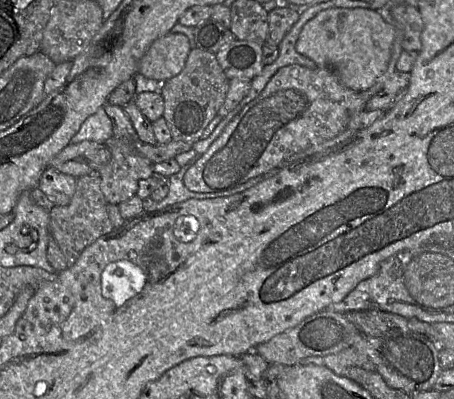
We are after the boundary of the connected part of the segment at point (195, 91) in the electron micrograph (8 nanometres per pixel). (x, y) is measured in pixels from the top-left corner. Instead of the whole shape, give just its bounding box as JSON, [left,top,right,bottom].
[160,48,230,142]

